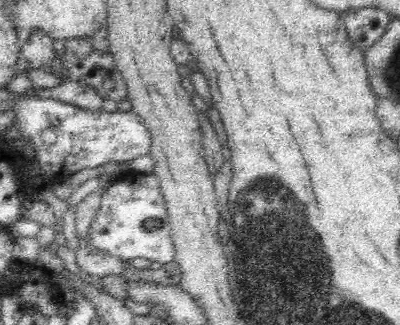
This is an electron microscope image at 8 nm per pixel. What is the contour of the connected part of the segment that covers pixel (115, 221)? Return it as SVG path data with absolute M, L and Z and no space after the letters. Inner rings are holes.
M131 170L117 177L120 180L113 182L102 195L100 208L90 224L91 246L127 261L140 257L161 264L173 262L175 245L169 226L168 207L157 176L154 173L142 174ZM146 217L160 218L162 228L156 232L146 232L142 226L143 218Z

